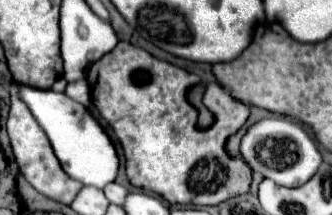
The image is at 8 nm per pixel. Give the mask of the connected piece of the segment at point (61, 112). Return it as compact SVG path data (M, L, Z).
M21 84L17 88L19 88L19 98L27 104L39 126L45 130L55 150L55 156L59 158L63 170L73 180L79 180L83 186L95 186L95 188L103 188L115 180L119 168L117 152L111 140L107 138L107 134L101 130L101 126L95 122L95 118L87 112L83 104L53 90L39 90Z

